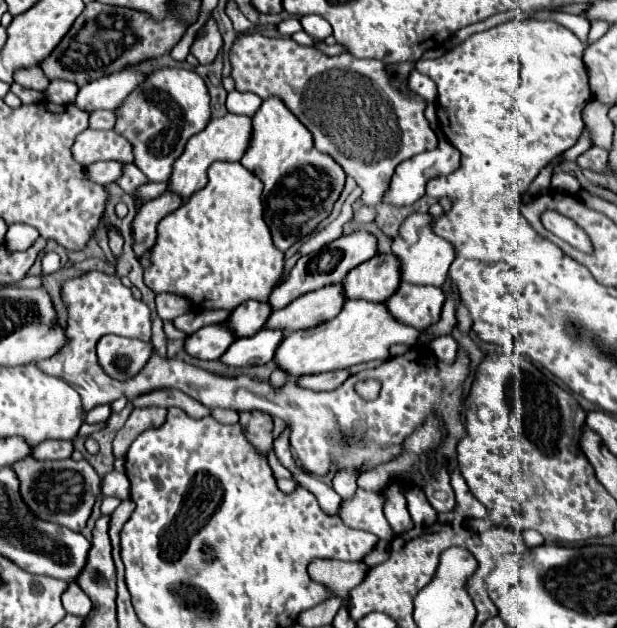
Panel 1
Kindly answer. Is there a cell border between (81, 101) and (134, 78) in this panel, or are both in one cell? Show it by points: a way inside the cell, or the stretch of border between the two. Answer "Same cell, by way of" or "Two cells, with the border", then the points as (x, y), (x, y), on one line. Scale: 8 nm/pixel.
Same cell, by way of (82, 100)

